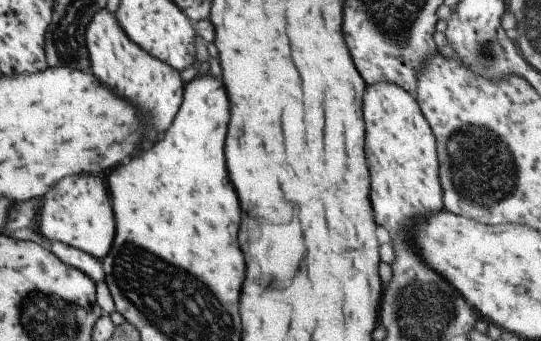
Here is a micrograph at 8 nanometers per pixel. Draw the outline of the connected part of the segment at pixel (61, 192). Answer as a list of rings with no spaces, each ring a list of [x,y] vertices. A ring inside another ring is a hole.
[[[81,174],[63,177],[45,191],[42,199],[39,209],[40,236],[50,242],[57,241],[75,247],[97,260],[105,258],[115,236],[115,227],[110,197],[107,197],[105,185],[99,177]]]

